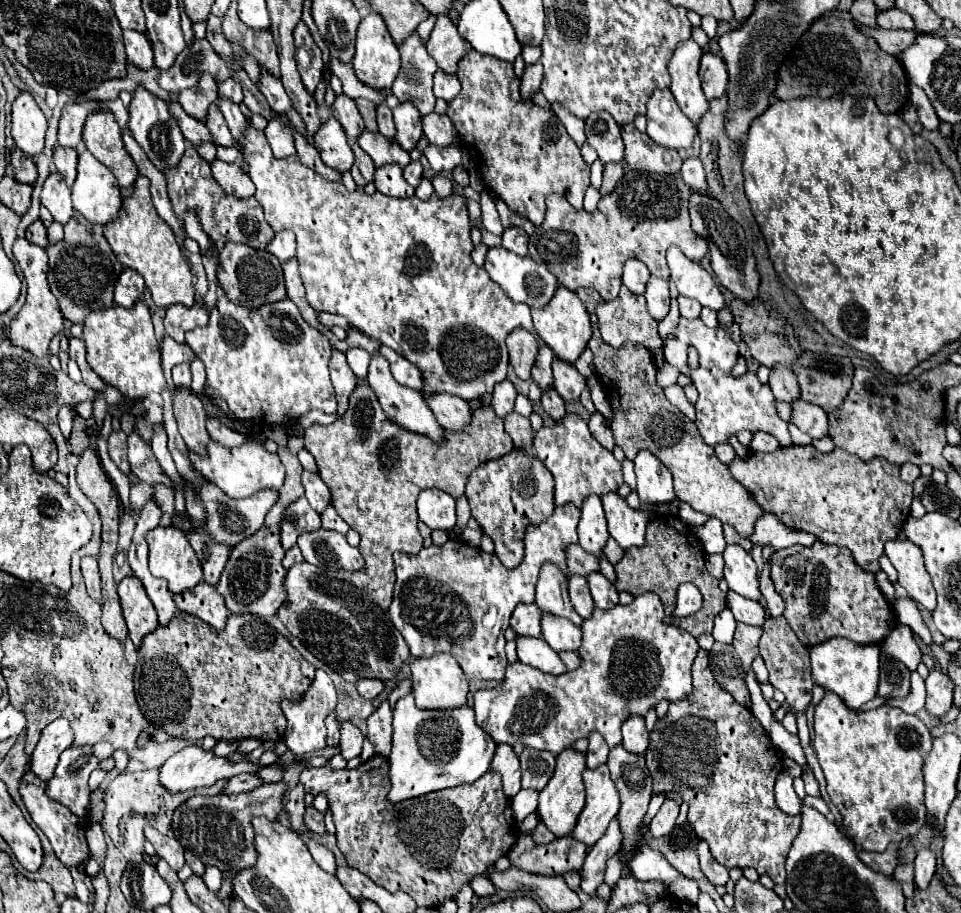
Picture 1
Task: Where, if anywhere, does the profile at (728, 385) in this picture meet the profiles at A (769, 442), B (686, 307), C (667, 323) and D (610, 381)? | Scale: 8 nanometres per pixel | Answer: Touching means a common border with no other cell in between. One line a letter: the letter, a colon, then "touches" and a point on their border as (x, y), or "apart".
A: touches (769, 434)
B: touches (689, 319)
C: touches (674, 330)
D: touches (701, 436)

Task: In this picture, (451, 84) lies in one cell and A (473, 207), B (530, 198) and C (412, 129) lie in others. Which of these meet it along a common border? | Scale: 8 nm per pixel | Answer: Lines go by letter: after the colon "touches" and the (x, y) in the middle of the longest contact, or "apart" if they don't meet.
A: apart
B: touches (460, 88)
C: apart

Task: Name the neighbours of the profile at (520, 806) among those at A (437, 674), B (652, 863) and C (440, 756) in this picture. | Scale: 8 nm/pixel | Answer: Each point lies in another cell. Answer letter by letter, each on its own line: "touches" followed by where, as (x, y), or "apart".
A: apart
B: apart
C: apart

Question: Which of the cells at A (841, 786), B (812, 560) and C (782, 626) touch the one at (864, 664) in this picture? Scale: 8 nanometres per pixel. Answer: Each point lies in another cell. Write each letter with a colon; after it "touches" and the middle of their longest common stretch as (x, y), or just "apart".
A: touches (842, 700)
B: touches (845, 638)
C: touches (810, 666)

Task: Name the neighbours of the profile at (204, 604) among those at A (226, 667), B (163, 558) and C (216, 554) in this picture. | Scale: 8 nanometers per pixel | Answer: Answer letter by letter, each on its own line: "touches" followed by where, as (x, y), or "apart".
A: touches (205, 621)
B: touches (188, 588)
C: touches (207, 583)

